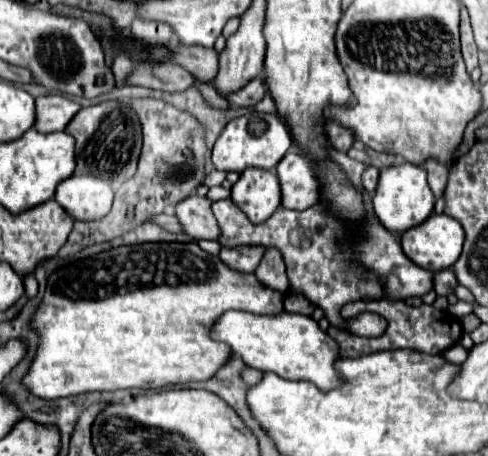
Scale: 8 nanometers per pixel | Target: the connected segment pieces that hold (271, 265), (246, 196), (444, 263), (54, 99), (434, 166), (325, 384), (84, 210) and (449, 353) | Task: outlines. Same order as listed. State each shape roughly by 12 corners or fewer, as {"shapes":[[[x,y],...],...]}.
{"shapes":[[[269,248],[255,270],[257,278],[287,292],[285,262]],[[241,172],[233,202],[249,220],[265,222],[281,206],[277,174]],[[431,214],[403,232],[417,266],[441,272],[457,262],[457,220]],[[49,94],[35,100],[37,132],[59,132],[79,104]],[[427,160],[427,172],[433,196],[441,198],[447,184],[449,164]],[[225,312],[211,336],[251,368],[341,386],[311,316]],[[69,176],[55,200],[77,220],[111,210],[113,190],[97,176]],[[461,344],[443,352],[449,362],[463,364],[469,350]]]}

